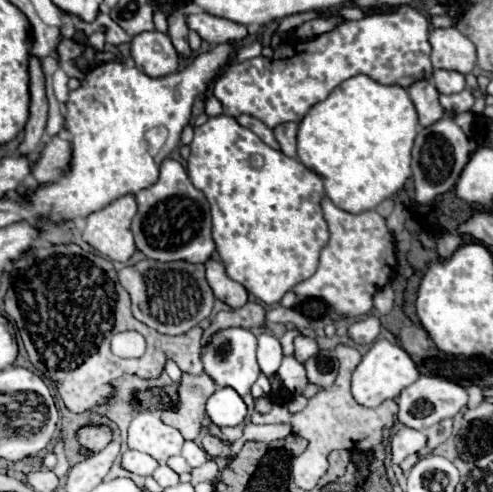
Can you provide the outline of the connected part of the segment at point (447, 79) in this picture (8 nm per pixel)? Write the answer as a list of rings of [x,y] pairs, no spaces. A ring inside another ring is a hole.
[[[435,70],[433,82],[441,94],[457,94],[465,88],[465,76],[455,70]]]

